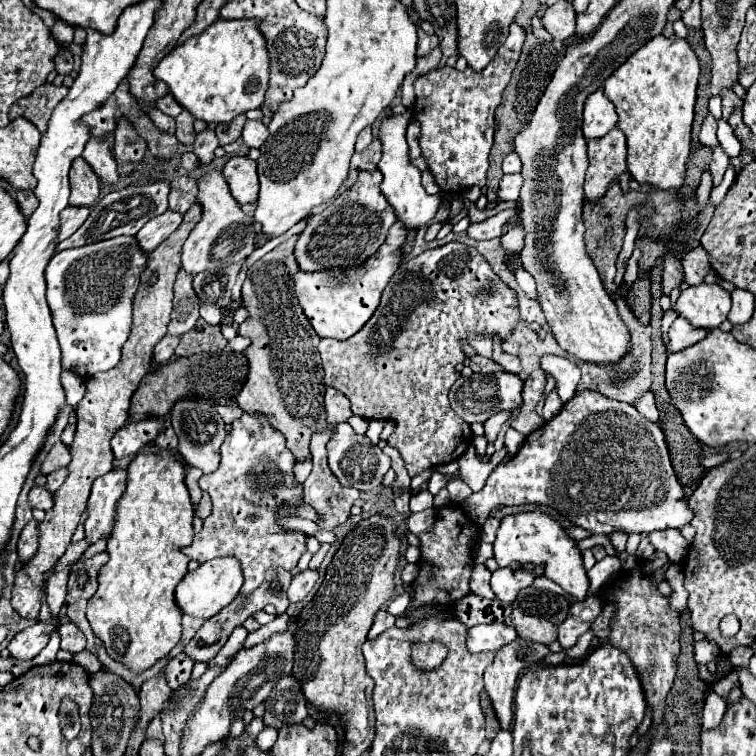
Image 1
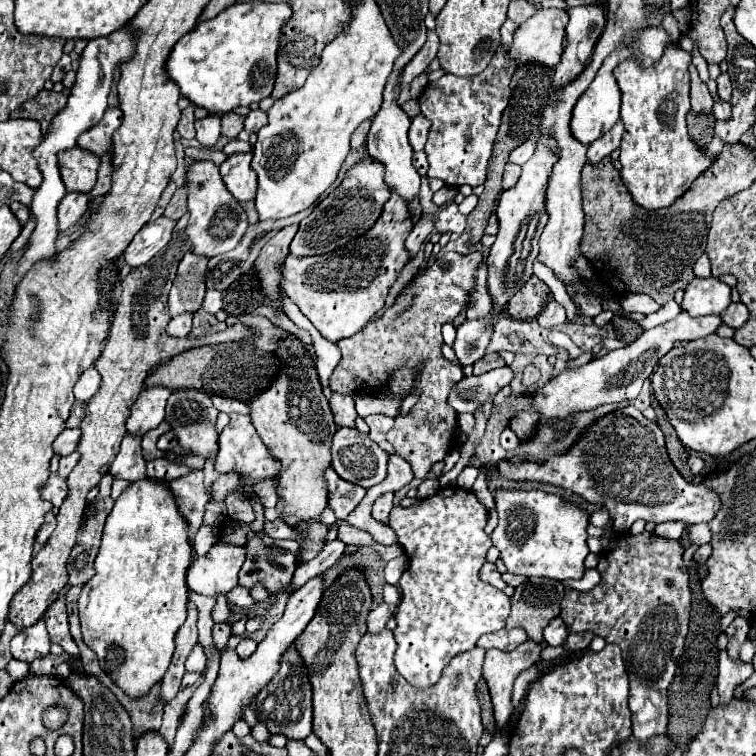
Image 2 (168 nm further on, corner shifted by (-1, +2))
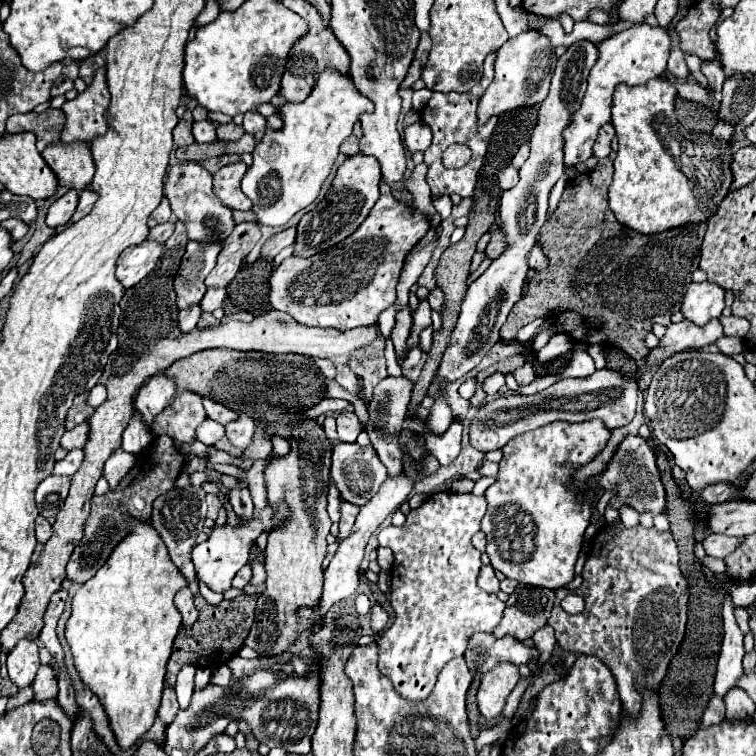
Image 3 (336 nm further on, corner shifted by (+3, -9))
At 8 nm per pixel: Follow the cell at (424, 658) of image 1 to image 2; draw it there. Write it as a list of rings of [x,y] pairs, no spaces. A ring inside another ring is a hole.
[[[439,489],[413,507],[395,505],[389,527],[397,533],[399,545],[409,557],[409,569],[399,579],[401,603],[397,607],[395,667],[415,687],[431,687],[439,681],[447,663],[461,651],[475,647],[483,633],[505,627],[509,597],[483,583],[479,569],[491,539],[485,533],[487,509],[467,489]]]

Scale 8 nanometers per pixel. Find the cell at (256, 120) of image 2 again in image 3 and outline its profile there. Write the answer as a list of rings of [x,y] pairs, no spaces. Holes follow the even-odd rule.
[[[247,112],[243,118],[243,128],[247,134],[257,134],[265,128],[265,118],[259,112]]]

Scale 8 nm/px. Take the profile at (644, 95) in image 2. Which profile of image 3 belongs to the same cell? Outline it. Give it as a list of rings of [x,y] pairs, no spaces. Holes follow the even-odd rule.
[[[653,78],[643,86],[619,84],[613,96],[611,122],[615,126],[619,148],[615,156],[615,174],[609,186],[609,208],[619,220],[619,224],[653,236],[663,230],[681,228],[687,224],[709,222],[711,216],[719,210],[719,204],[725,200],[731,188],[731,156],[733,142],[713,140],[711,134],[693,134],[683,128],[675,118],[675,96],[677,90],[665,78]]]

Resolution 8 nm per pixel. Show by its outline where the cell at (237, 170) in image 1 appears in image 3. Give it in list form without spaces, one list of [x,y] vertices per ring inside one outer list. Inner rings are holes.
[[[237,162],[227,164],[213,176],[213,190],[217,198],[231,210],[251,210],[251,200],[241,192],[241,178],[245,172],[245,162]]]

